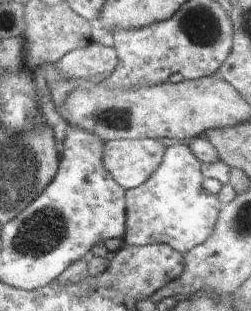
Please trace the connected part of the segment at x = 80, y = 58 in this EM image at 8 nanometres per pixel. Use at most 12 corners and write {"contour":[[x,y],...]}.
{"contour":[[90,43],[60,60],[62,79],[109,78],[115,48]]}

